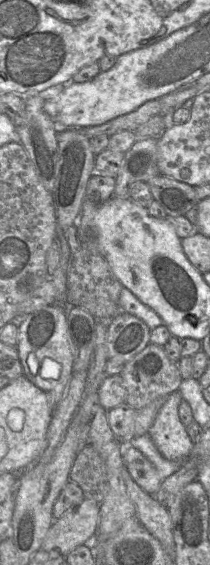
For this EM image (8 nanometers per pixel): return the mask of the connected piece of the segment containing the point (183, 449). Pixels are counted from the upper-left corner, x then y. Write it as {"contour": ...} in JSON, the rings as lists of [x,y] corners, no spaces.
{"contour":[[[179,391],[169,394],[147,432],[160,454],[172,461],[189,458],[194,448],[194,443],[179,418],[181,401]]]}

